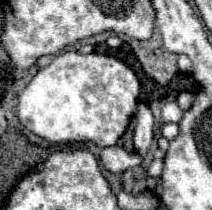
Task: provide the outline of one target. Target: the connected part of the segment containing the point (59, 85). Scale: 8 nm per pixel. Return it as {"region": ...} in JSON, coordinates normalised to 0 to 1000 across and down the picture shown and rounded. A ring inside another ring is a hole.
{"region":[[[311,243],[151,367],[85,462],[75,548],[132,624],[226,681],[434,671],[462,700],[519,700],[585,643],[642,529],[651,452],[660,386],[566,281],[472,252],[387,262],[368,243]]]}

